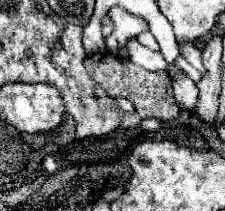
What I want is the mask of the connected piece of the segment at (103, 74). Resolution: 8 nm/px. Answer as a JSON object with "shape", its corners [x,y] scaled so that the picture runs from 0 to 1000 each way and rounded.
{"shape":[[[480,242],[400,256],[373,289],[391,346],[409,374],[453,384],[462,422],[498,450],[498,460],[542,460],[569,469],[604,498],[604,536],[631,559],[693,559],[711,573],[764,573],[791,555],[800,507],[773,479],[764,450],[764,374],[738,336],[684,346],[684,336],[649,336],[631,318],[604,318],[604,299],[587,289],[542,289],[533,270],[480,251]]]}

